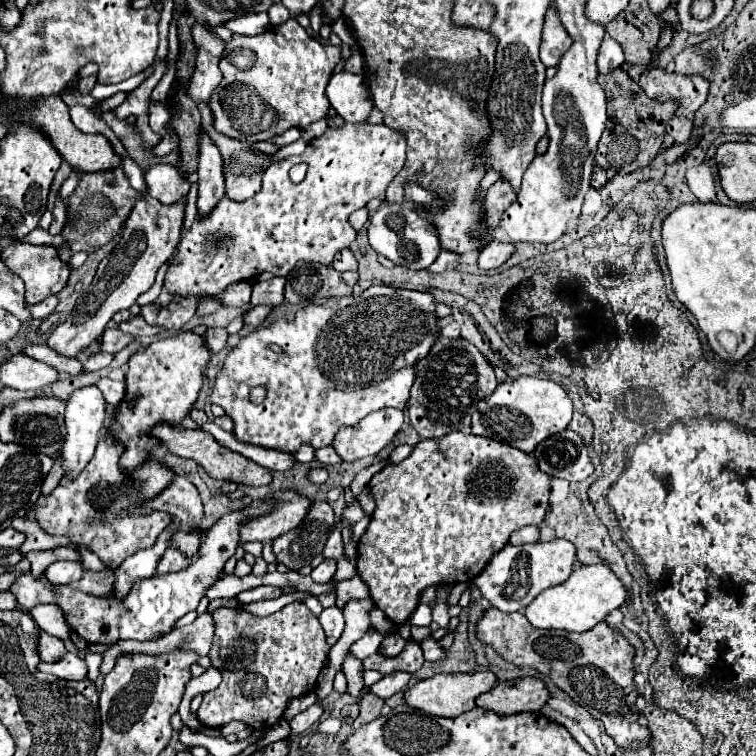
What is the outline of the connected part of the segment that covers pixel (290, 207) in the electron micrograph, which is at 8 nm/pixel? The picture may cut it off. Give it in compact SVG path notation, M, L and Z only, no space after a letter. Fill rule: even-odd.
M345 123L337 129L327 129L321 137L307 143L305 153L299 157L289 157L281 163L273 163L263 173L263 189L245 201L231 201L223 197L207 217L195 217L189 231L183 233L175 257L169 263L163 289L153 301L157 307L167 307L175 297L215 297L223 293L229 285L251 279L261 273L287 275L297 261L315 261L321 265L331 265L335 253L349 247L355 241L357 231L349 225L349 215L367 205L369 199L385 199L387 185L397 177L405 165L407 139L403 131L391 129L389 125L351 125ZM305 161L309 165L307 177L301 183L291 183L289 169Z

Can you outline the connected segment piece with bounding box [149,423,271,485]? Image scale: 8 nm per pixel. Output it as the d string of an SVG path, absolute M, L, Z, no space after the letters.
M159 423L153 427L153 431L149 431L151 437L155 437L169 453L179 455L179 457L187 457L187 459L195 459L201 467L205 467L205 471L213 477L213 479L227 479L227 481L235 481L235 483L245 483L245 485L267 485L271 481L271 473L257 465L255 461L243 457L241 453L229 451L225 447L221 447L215 437L207 431L201 429L181 429L169 423Z

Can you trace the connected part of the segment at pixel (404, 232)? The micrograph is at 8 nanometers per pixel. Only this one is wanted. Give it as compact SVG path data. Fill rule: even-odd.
M409 203L381 205L371 217L367 233L369 233L371 247L379 255L385 255L395 265L405 265L413 271L427 269L437 259L437 255L441 251L437 227L433 225L433 221L427 215L423 215L421 211L413 211L413 207L409 207Z

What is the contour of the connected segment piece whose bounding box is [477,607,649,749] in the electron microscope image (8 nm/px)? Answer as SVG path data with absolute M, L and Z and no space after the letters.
M491 607L477 621L477 639L491 645L507 663L531 667L549 677L575 703L583 705L595 719L601 719L607 733L619 747L637 749L641 747L639 741L649 743L649 731L645 731L645 725L641 725L641 715L635 705L635 649L621 633L605 625L605 621L583 633L545 631L533 627L523 613L503 613Z

